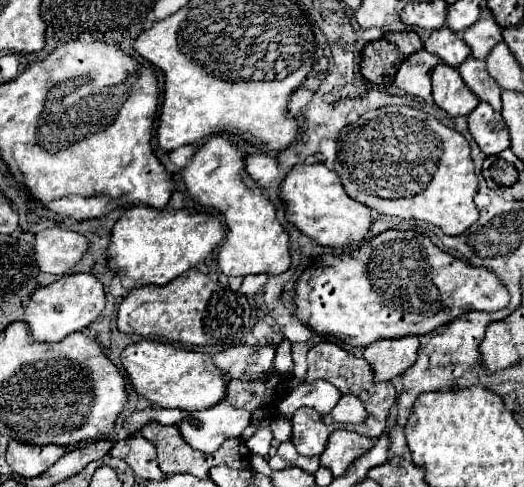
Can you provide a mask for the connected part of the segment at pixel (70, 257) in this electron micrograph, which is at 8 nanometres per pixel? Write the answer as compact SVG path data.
M58 226L38 232L32 246L36 266L56 276L68 274L88 252L86 236Z

